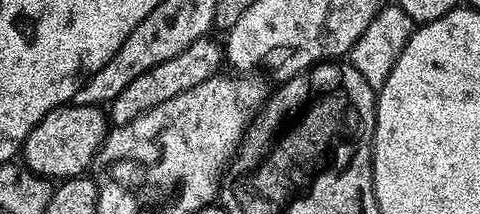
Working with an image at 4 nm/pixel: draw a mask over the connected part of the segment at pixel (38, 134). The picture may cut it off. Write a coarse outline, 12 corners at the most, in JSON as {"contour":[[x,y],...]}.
{"contour":[[102,107],[45,114],[23,143],[27,167],[55,182],[84,175],[108,131]]}

